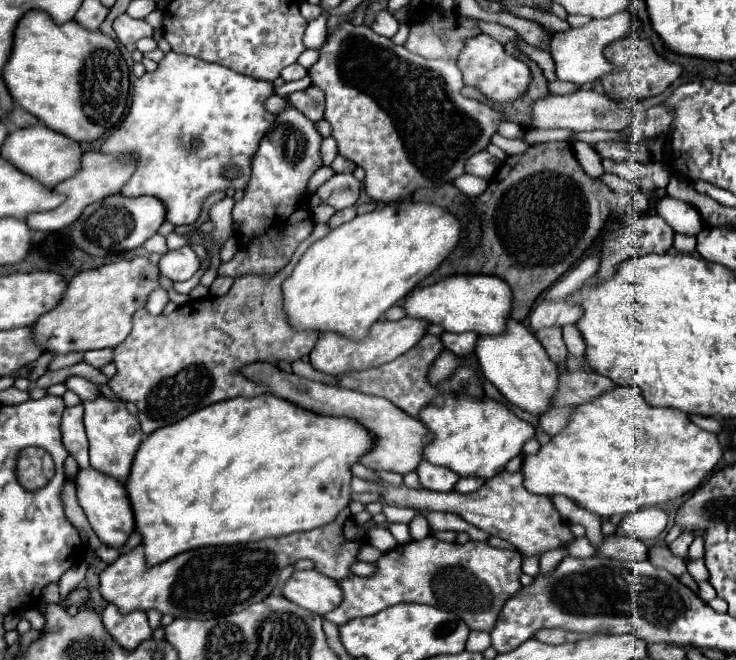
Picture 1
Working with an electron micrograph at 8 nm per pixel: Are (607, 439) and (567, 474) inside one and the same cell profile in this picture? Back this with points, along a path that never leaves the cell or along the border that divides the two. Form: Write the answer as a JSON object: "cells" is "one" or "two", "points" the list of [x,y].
{"cells":"one","points":[[578,446]]}

